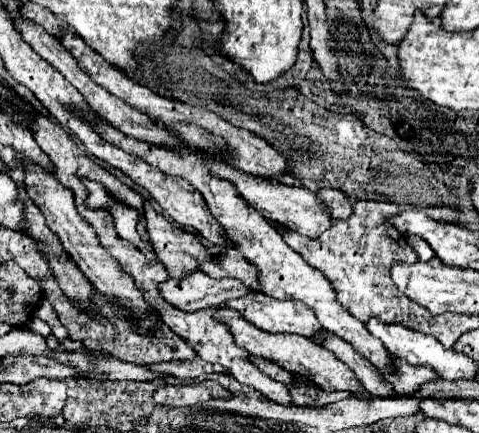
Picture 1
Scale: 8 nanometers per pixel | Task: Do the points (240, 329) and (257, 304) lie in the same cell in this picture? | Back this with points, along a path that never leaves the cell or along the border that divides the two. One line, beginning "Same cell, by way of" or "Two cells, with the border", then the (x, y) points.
Two cells, with the border (224, 306), (235, 308), (247, 321), (256, 325), (259, 329), (263, 329), (263, 331), (302, 335), (304, 338), (317, 341)

